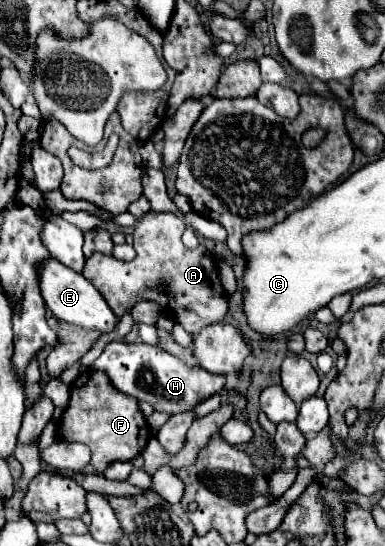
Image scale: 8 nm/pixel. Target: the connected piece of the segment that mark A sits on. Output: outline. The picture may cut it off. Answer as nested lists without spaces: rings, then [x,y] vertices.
[[[149,210],[133,230],[133,246],[137,258],[131,262],[118,262],[112,255],[93,254],[87,258],[83,276],[101,292],[113,314],[121,320],[137,302],[157,302],[169,318],[181,324],[189,334],[197,334],[207,324],[221,322],[229,312],[229,294],[221,286],[217,262],[211,250],[203,244],[187,248],[181,242],[185,222],[173,212]]]

